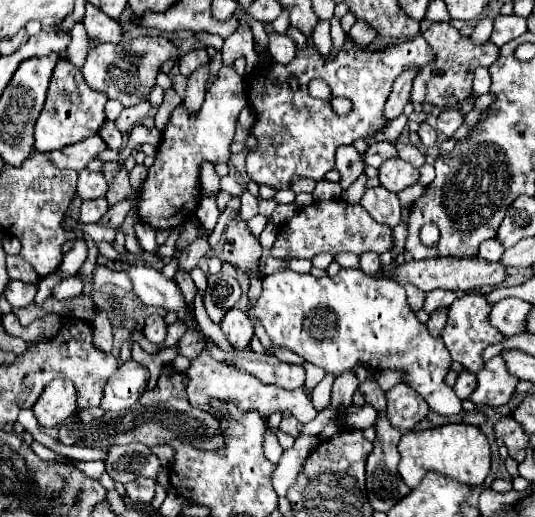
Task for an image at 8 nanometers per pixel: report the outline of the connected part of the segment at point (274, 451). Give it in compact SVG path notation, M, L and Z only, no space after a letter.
M264 419L264 423L266 423L264 453L266 453L266 457L268 457L272 463L278 463L278 459L280 459L280 455L282 455L282 447L280 447L280 443L278 443L278 439L276 439L276 433L268 427L268 419Z

